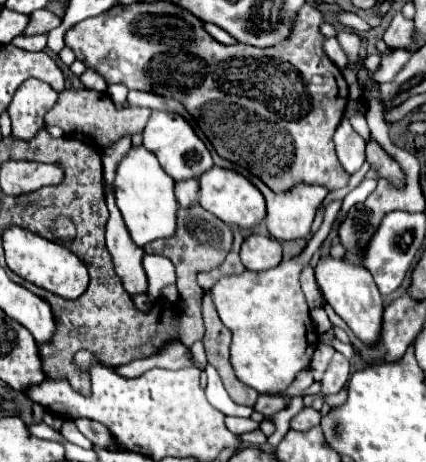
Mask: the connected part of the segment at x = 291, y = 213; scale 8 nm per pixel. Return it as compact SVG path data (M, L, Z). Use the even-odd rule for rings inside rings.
M241 169L243 175L247 175L255 185L257 189L263 193L265 201L267 201L267 217L265 217L265 225L269 229L269 233L279 239L279 241L291 241L291 239L303 239L309 235L311 231L311 225L313 225L313 219L315 219L315 207L327 197L327 187L319 187L319 185L305 185L305 183L297 183L295 187L287 189L287 191L271 191L259 177L251 175L249 171Z

